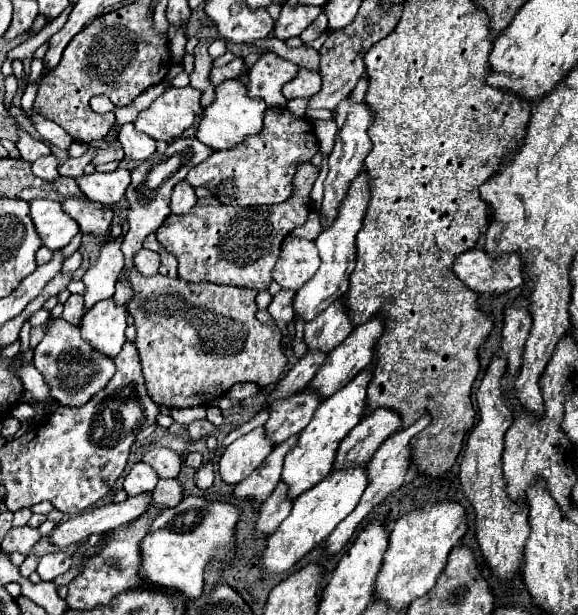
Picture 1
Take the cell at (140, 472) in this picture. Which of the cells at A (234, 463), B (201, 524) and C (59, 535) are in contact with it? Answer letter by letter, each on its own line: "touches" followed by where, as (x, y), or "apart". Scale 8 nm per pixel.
A: apart
B: apart
C: touches (139, 494)

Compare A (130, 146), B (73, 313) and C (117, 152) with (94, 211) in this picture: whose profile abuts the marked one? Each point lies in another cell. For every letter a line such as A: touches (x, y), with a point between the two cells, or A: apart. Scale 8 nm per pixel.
A: apart
B: apart
C: apart

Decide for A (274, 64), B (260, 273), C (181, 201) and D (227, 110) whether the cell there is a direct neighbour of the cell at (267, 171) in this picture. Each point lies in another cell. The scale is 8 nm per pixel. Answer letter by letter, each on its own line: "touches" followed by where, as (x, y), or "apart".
A: touches (276, 106)
B: touches (271, 203)
C: touches (189, 184)
D: touches (248, 136)

